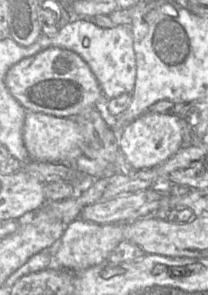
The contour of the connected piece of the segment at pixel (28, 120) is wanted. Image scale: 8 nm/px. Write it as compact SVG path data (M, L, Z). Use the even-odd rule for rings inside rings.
M32 111L25 117L23 140L31 161L71 165L85 144L83 130L73 118Z

